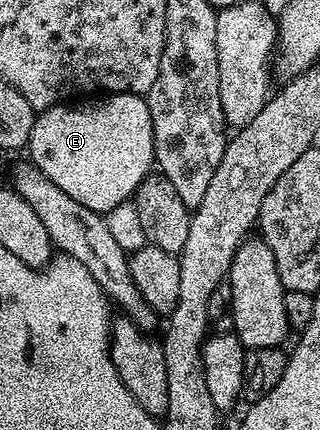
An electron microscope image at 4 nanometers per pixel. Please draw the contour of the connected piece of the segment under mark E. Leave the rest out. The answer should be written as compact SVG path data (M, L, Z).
M111 93L100 99L85 99L80 103L62 103L37 113L31 127L31 139L27 146L28 160L55 187L67 191L71 199L79 199L83 207L108 215L115 207L126 204L154 168L153 128L149 102L139 93Z

